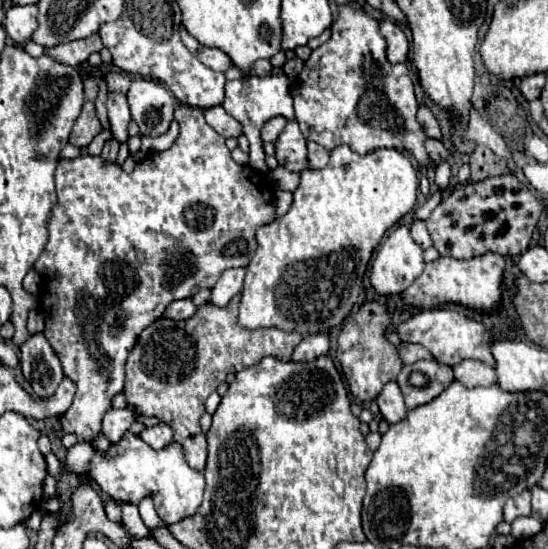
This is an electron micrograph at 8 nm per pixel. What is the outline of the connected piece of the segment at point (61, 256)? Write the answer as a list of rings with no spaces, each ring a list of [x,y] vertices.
[[[179,105],[175,109],[175,121],[181,127],[177,141],[167,151],[154,152],[147,156],[133,169],[133,173],[125,173],[123,167],[115,161],[107,163],[101,155],[79,155],[75,159],[59,159],[59,163],[57,163],[57,171],[55,171],[57,205],[53,207],[53,217],[49,221],[49,229],[55,229],[55,235],[49,235],[49,241],[47,241],[41,257],[35,261],[35,269],[43,277],[43,289],[39,293],[39,311],[41,311],[41,315],[45,315],[43,335],[47,337],[49,345],[55,349],[57,357],[61,359],[65,377],[69,377],[77,385],[73,405],[61,419],[61,431],[65,435],[75,433],[81,437],[83,443],[89,443],[89,445],[93,445],[97,435],[101,433],[101,419],[109,409],[113,409],[113,405],[111,405],[113,397],[123,391],[125,361],[127,361],[127,355],[131,353],[131,349],[135,347],[141,331],[145,327],[149,327],[151,323],[155,323],[159,317],[163,317],[163,313],[167,311],[167,307],[173,301],[191,299],[203,287],[211,289],[225,269],[237,267],[237,265],[247,267],[257,249],[257,241],[255,241],[257,227],[271,223],[277,217],[273,191],[269,191],[269,187],[265,185],[261,175],[257,175],[257,185],[255,185],[255,171],[251,171],[249,165],[237,165],[233,161],[229,149],[225,147],[225,137],[221,137],[217,131],[213,131],[205,123],[201,109],[189,107],[189,105]]]

